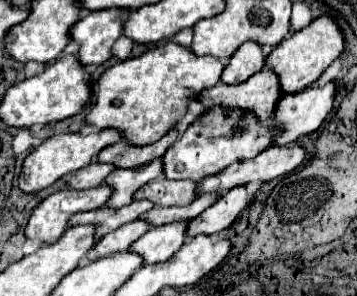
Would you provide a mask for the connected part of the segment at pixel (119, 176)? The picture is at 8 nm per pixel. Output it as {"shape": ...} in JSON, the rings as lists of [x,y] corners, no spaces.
{"shape":[[[156,158],[144,166],[138,166],[138,168],[118,168],[114,170],[114,174],[110,174],[110,178],[106,178],[106,184],[108,186],[114,186],[114,198],[110,198],[106,204],[112,206],[112,208],[120,208],[120,206],[126,206],[134,200],[134,194],[144,186],[148,184],[150,180],[158,178],[164,174],[164,164],[162,164],[162,158]]]}

